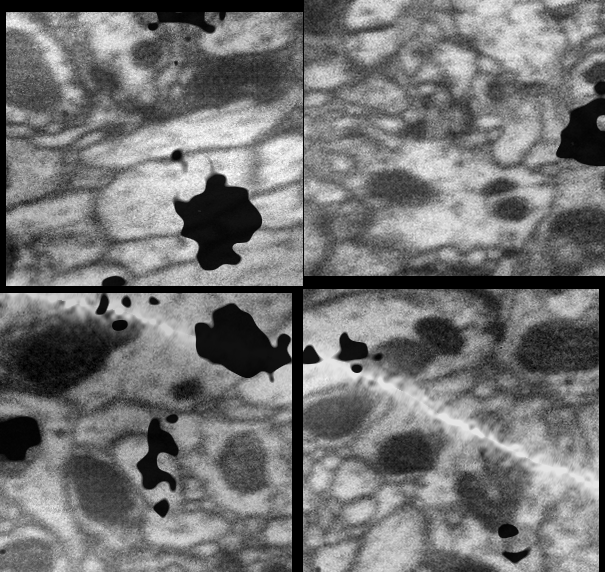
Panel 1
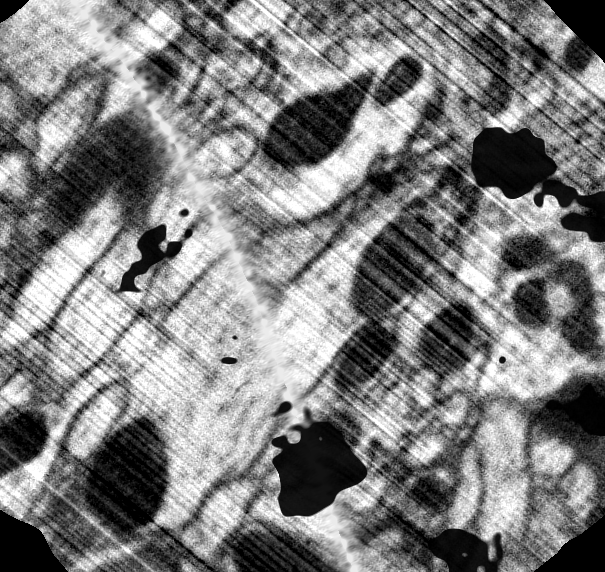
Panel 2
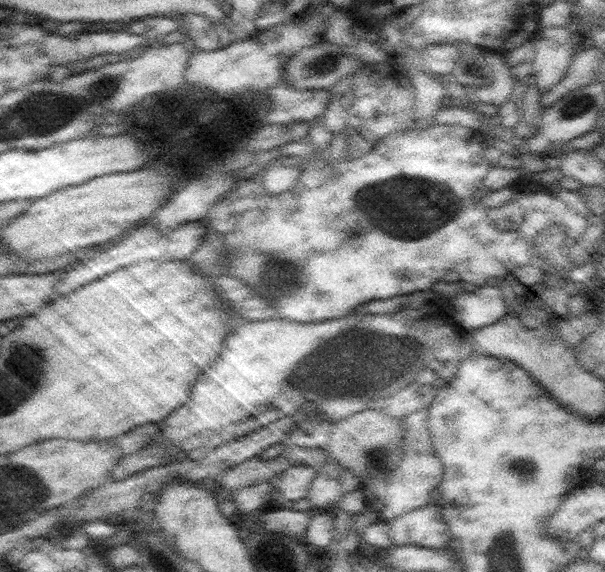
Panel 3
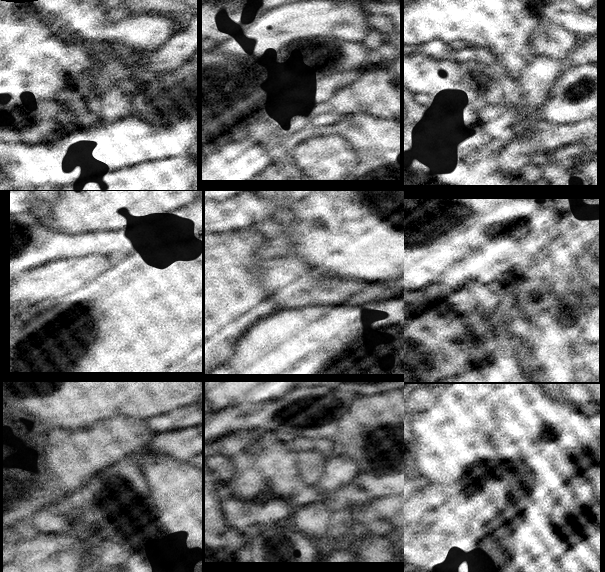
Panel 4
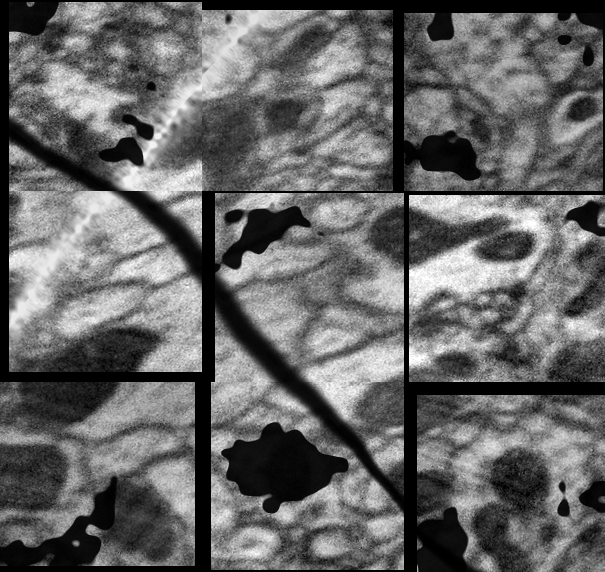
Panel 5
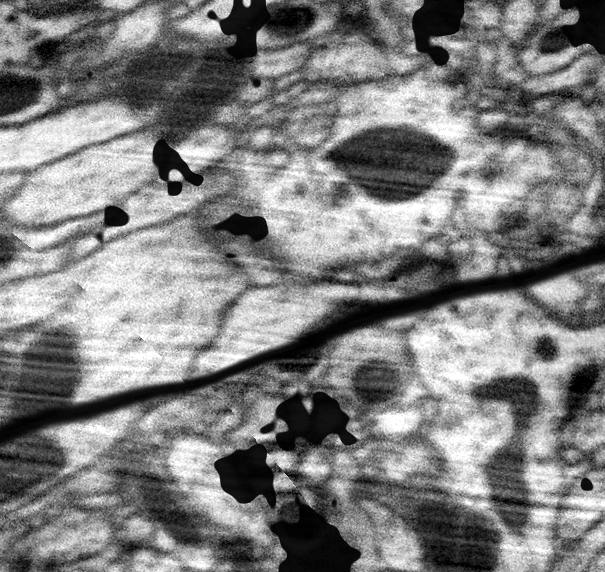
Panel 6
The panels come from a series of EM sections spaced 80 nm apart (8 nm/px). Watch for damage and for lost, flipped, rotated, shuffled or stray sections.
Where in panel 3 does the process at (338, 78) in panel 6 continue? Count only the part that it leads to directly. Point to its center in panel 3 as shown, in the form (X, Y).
(379, 101)

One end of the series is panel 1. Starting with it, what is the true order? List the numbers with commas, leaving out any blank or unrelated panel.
1, 5, 2, 4, 6, 3

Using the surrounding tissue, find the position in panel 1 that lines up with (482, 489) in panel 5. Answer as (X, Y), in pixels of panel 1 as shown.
(468, 449)

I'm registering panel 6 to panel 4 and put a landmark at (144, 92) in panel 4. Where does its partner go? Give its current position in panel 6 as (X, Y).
(122, 62)

